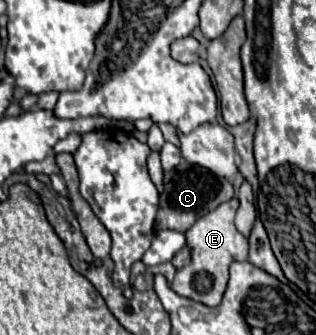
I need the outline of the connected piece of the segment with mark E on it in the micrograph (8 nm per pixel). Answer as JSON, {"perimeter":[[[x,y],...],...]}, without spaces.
{"perimeter":[[[233,197],[231,201],[221,203],[217,209],[213,209],[207,215],[203,215],[201,219],[197,219],[197,223],[185,233],[187,243],[193,249],[193,261],[189,265],[177,269],[175,281],[171,283],[175,293],[179,293],[181,297],[199,301],[207,307],[217,307],[221,303],[227,281],[229,281],[229,265],[233,263],[233,255],[237,261],[243,261],[243,259],[247,259],[247,249],[249,249],[247,237],[243,237],[235,229],[235,223],[233,223],[237,207],[239,207],[239,201],[237,201],[237,197]]]}

